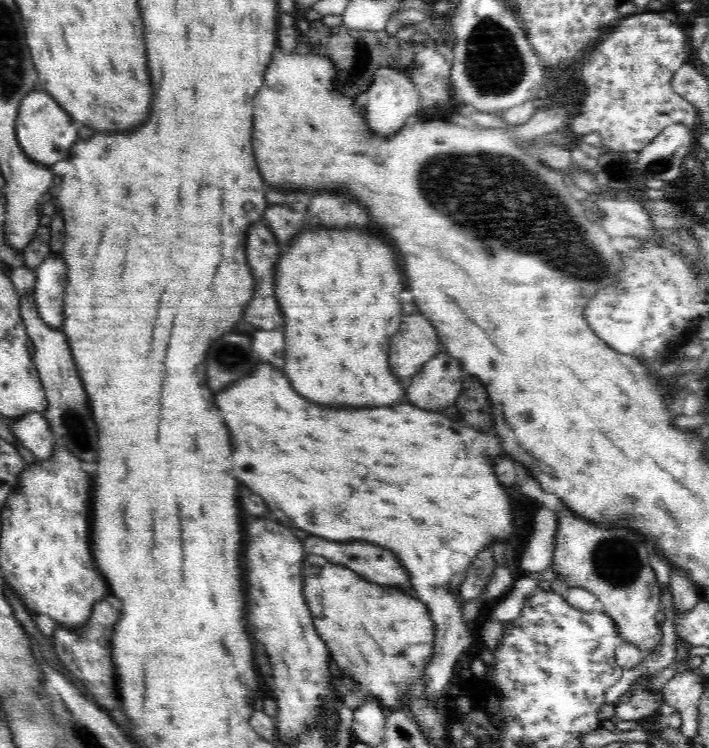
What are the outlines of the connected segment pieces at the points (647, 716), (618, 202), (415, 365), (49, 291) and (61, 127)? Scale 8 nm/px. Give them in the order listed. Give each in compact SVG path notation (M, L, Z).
M650 677L631 686L630 700L618 702L615 706L615 716L618 721L634 720L641 724L642 728L656 732L659 727L664 726L663 720L660 724L654 723L654 714L664 704L664 695L662 695L662 691L654 693L654 690L644 689L644 684L650 684Z
M603 196L596 200L601 212L600 226L611 237L634 236L641 240L653 240L660 245L651 218L635 199L626 196Z
M402 304L402 326L390 344L390 370L392 374L414 377L431 358L440 351L436 330L416 310L414 304Z
M50 252L35 270L33 299L40 319L54 330L63 330L66 264L56 252Z
M30 92L22 98L15 129L19 145L26 156L38 164L48 166L54 174L62 177L74 174L74 166L59 166L62 160L70 159L70 148L78 140L80 130L74 126L78 124L54 102L54 98L50 98L50 94Z

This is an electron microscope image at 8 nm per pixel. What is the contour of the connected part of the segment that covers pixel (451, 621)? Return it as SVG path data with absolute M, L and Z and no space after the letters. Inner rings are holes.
M268 364L260 366L260 370L256 374L252 374L246 380L242 380L242 386L238 384L236 390L232 390L228 394L214 396L214 406L218 408L218 422L223 424L224 420L224 424L230 426L230 438L226 438L226 448L230 446L228 450L232 454L236 454L236 458L240 456L238 462L236 462L238 470L234 472L234 476L252 491L256 492L256 494L264 494L266 496L266 504L268 504L268 508L272 512L280 510L280 514L278 514L278 522L280 524L296 526L296 528L306 530L306 532L310 532L314 536L322 536L322 538L328 538L328 540L334 540L334 542L370 542L370 544L378 544L378 546L384 546L390 552L394 552L398 562L402 562L402 566L406 566L406 572L410 574L411 585L414 586L415 596L427 604L429 614L435 626L434 654L432 654L424 674L422 674L422 679L424 679L424 695L428 699L434 699L434 701L442 700L443 688L452 678L458 658L468 653L468 648L470 648L470 644L474 641L467 628L467 622L464 621L464 616L462 615L462 608L466 604L466 601L460 595L462 580L466 578L466 571L464 570L470 566L470 560L476 558L484 548L488 548L490 544L504 542L516 530L516 524L512 522L514 514L512 514L510 494L508 494L508 490L504 488L504 484L496 478L496 474L492 470L492 460L496 456L505 455L499 437L494 432L492 434L484 434L484 432L478 432L472 426L462 426L460 422L463 422L463 420L460 418L450 420L450 418L446 418L440 412L420 410L420 408L410 406L410 404L398 404L394 408L374 408L374 410L322 408L318 404L312 404L312 402L304 400L298 392L294 394L292 388L288 386L286 378L280 376Z

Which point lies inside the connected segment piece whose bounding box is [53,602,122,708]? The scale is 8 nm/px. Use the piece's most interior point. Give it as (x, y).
(87, 655)

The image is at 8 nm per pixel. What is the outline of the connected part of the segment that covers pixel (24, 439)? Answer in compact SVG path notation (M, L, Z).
M30 412L18 420L8 419L6 422L16 439L25 449L30 450L36 459L52 458L57 442L42 413Z

